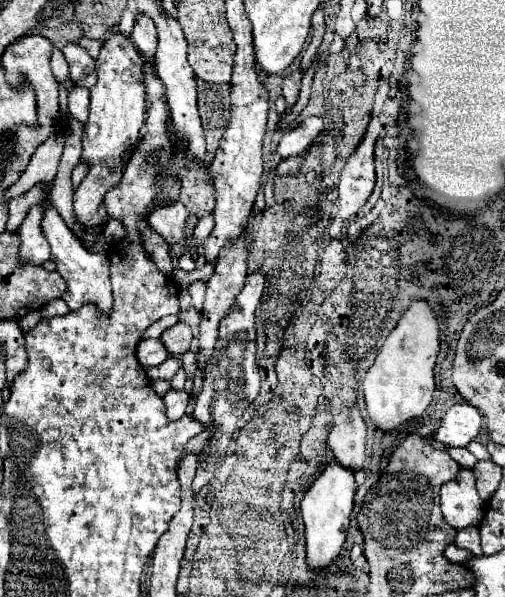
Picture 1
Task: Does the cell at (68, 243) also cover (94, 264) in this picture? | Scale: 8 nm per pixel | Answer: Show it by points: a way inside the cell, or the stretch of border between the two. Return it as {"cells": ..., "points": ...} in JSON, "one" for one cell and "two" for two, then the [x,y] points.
{"cells":"one","points":[[77,254]]}

